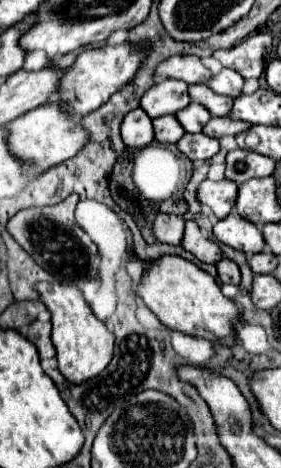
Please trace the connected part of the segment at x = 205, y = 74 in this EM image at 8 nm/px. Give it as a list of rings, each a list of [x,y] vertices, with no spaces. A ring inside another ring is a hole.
[[[171,56],[161,62],[155,70],[155,76],[183,80],[187,84],[207,84],[211,80],[211,70],[201,64],[197,56]]]

